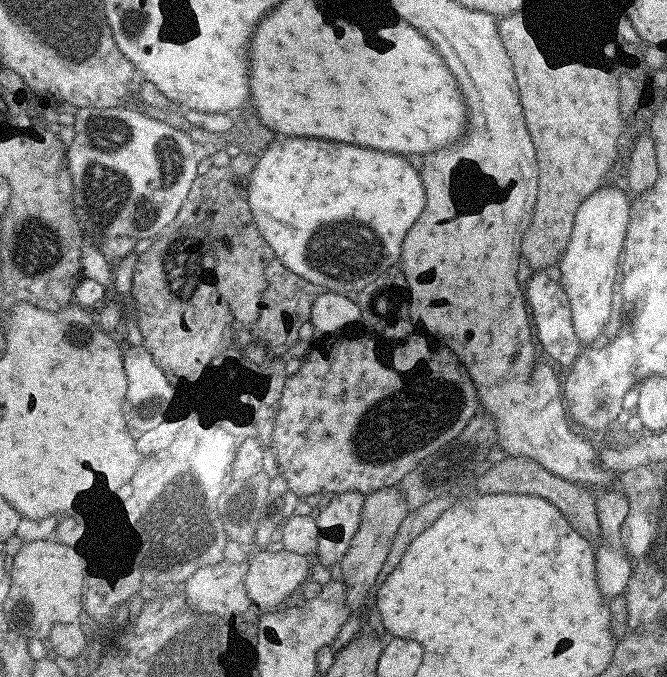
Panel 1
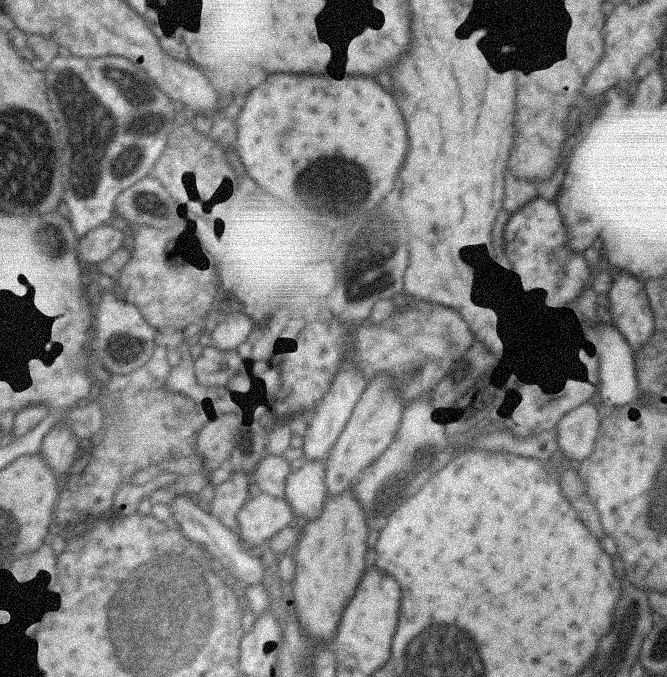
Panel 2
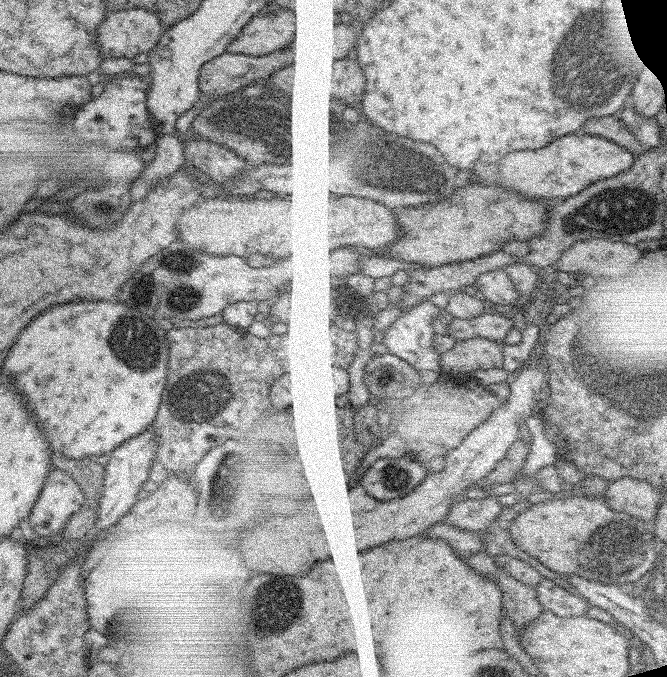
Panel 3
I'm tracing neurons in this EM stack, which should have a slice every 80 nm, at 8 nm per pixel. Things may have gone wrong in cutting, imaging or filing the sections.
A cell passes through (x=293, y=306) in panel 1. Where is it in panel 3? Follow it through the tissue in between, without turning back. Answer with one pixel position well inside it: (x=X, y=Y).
(x=219, y=380)

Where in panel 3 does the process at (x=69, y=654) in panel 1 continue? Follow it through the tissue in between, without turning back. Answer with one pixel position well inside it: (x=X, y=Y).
(x=638, y=498)

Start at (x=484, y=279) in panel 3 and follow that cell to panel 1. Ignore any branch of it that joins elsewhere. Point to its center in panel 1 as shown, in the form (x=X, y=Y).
(x=272, y=577)

